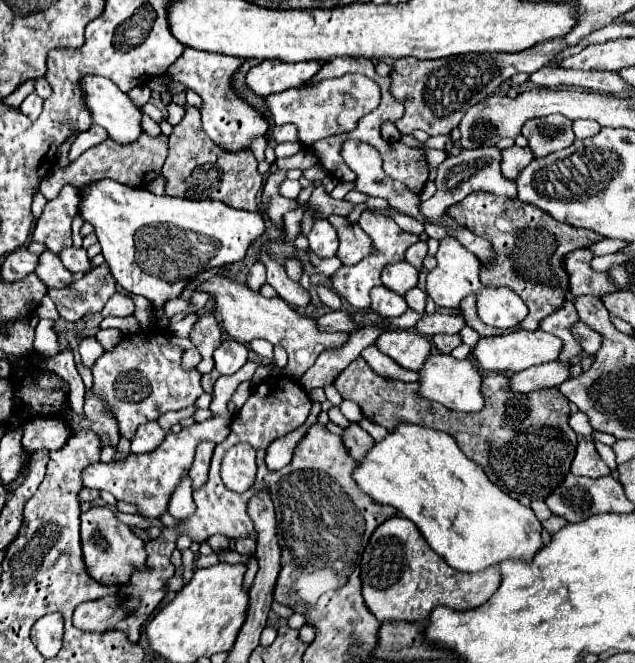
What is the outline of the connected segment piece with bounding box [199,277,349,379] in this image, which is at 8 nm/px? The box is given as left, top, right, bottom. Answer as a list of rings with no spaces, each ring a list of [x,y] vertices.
[[[213,277],[211,281],[203,283],[199,291],[207,291],[211,297],[215,297],[215,313],[221,315],[221,325],[231,335],[231,339],[243,345],[249,345],[253,339],[265,339],[275,347],[283,347],[289,355],[287,375],[291,379],[299,379],[315,363],[319,353],[327,349],[337,349],[349,339],[347,333],[321,331],[315,319],[297,315],[295,309],[283,299],[265,299],[261,293],[253,293],[247,285],[229,281],[225,277]]]

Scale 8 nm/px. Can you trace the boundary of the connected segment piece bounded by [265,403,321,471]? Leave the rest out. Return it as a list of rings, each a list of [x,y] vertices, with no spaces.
[[[313,403],[311,415],[307,417],[307,421],[305,421],[303,425],[291,433],[276,439],[269,445],[265,456],[265,463],[269,469],[273,469],[273,471],[275,471],[275,469],[283,469],[285,465],[291,463],[298,442],[307,435],[306,432],[311,425],[317,423],[319,411],[321,411],[321,405],[319,405],[319,403]]]

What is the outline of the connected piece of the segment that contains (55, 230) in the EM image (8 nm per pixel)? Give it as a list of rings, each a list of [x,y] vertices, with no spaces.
[[[65,185],[57,199],[47,201],[43,215],[37,219],[33,241],[45,243],[53,253],[61,253],[63,247],[69,247],[71,241],[71,221],[79,209],[79,189]]]

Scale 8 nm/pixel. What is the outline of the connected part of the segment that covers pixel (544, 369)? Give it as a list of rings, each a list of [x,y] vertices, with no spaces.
[[[563,361],[535,365],[527,371],[519,371],[511,375],[511,389],[515,393],[531,393],[543,387],[559,387],[563,381],[571,377],[571,365],[563,365]]]

